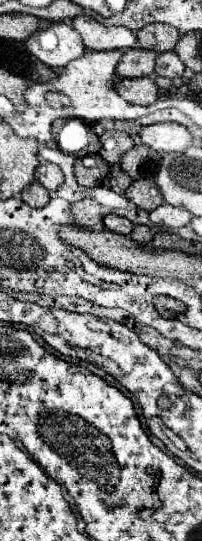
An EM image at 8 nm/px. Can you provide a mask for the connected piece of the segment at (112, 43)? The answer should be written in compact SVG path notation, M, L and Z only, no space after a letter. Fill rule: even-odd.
M75 16L73 28L81 34L89 50L129 50L135 48L135 34L123 26L103 26L91 16Z

